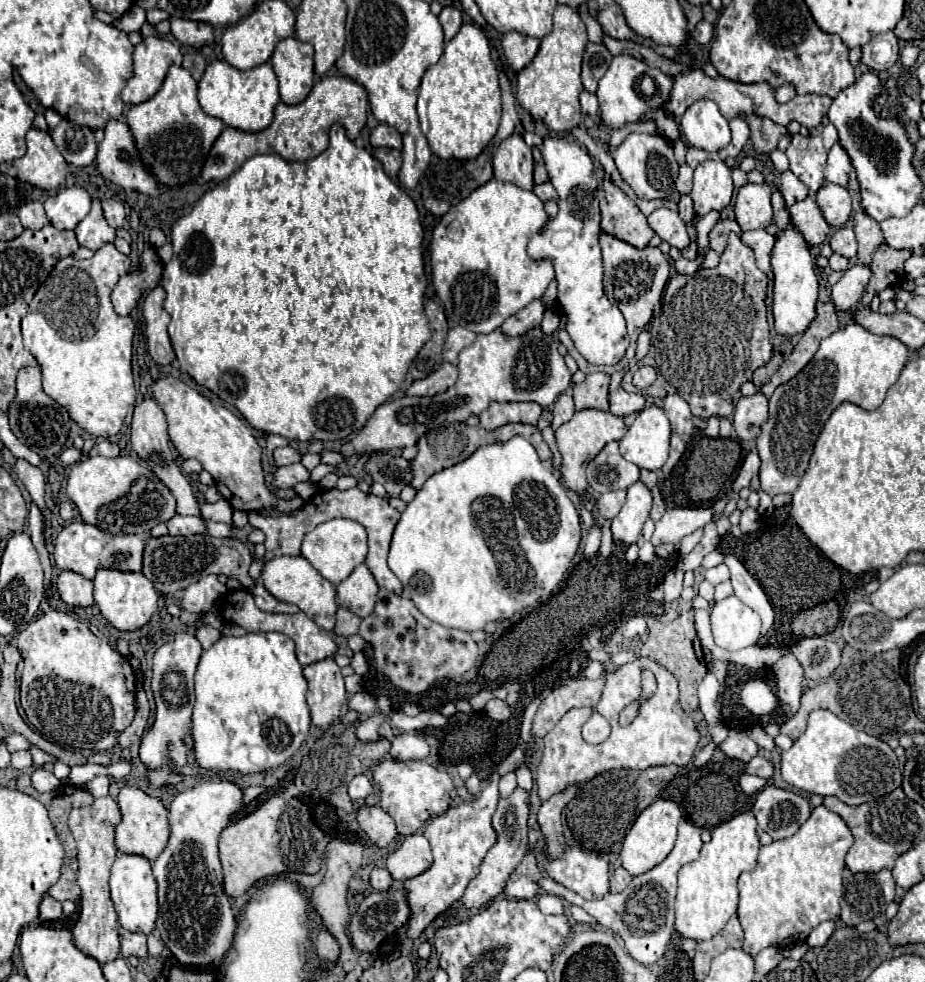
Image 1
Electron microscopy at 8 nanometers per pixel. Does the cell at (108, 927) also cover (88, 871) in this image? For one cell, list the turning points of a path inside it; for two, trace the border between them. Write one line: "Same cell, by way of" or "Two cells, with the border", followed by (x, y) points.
Same cell, by way of (100, 905)

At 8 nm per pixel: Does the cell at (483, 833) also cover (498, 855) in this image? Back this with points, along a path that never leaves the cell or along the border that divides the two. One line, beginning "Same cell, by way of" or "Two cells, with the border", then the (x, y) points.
Two cells, with the border (460, 901), (470, 881), (480, 872), (484, 857), (497, 843), (498, 836), (492, 825), (492, 817), (501, 798)

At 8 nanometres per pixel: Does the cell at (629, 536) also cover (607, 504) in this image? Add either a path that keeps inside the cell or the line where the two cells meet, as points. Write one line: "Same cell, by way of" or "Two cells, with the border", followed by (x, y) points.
Two cells, with the border (611, 522), (624, 506), (627, 490)

